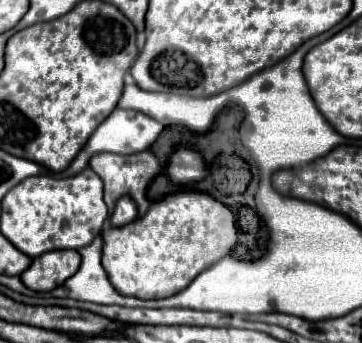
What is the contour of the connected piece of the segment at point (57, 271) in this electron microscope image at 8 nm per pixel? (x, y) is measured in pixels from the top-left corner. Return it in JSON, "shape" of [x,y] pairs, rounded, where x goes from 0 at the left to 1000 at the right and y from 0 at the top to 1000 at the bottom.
{"shape":[[[204,726],[138,732],[88,755],[83,778],[55,802],[61,825],[88,848],[138,848],[199,808],[221,778],[221,743]]]}

